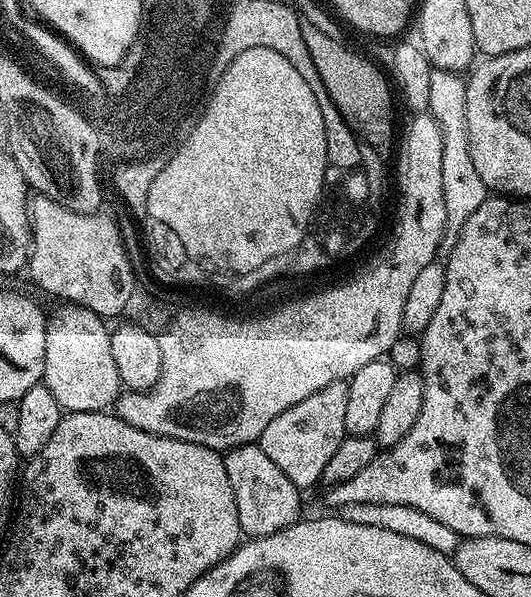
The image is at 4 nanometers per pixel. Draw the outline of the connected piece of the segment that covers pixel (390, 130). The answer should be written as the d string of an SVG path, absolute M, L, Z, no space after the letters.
M309 27L304 31L304 35L307 37L312 57L315 58L316 65L320 68L320 88L326 91L326 95L332 100L334 107L338 107L342 119L348 124L350 131L354 131L354 135L360 140L361 146L373 149L376 155L383 159L387 158L389 156L388 152L391 149L393 152L394 149L392 136L396 133L396 125L392 122L392 93L394 97L394 89L386 76L385 70L383 73L374 62L367 61L362 54L355 53L348 45L343 45L339 41L339 36L321 36L320 33Z

